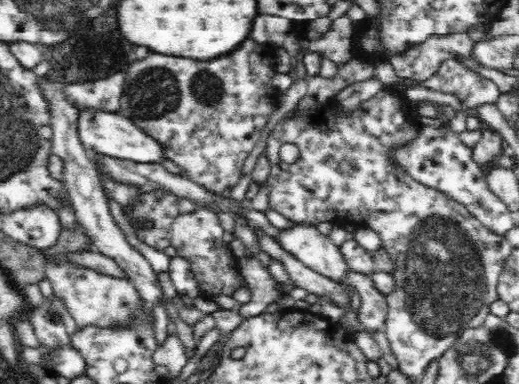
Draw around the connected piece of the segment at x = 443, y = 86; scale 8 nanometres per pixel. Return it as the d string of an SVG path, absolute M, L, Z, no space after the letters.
M447 59L441 63L439 71L427 81L402 80L404 88L423 87L432 91L455 95L459 103L466 105L470 113L485 104L495 104L499 88L494 82L481 76L479 71L465 66L458 59Z

